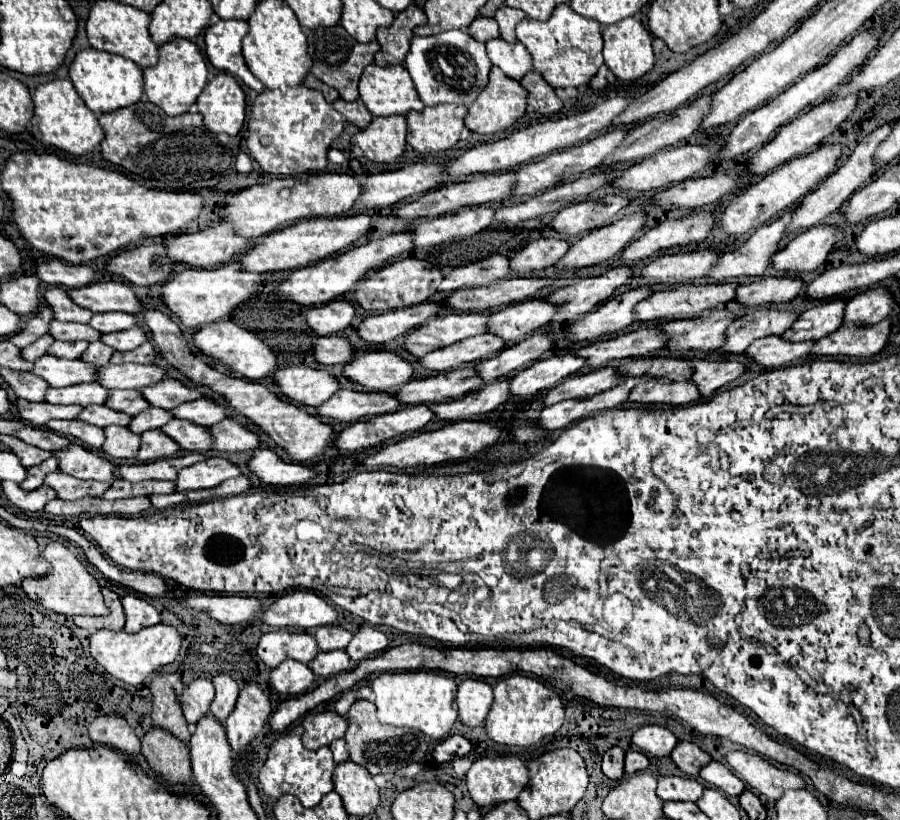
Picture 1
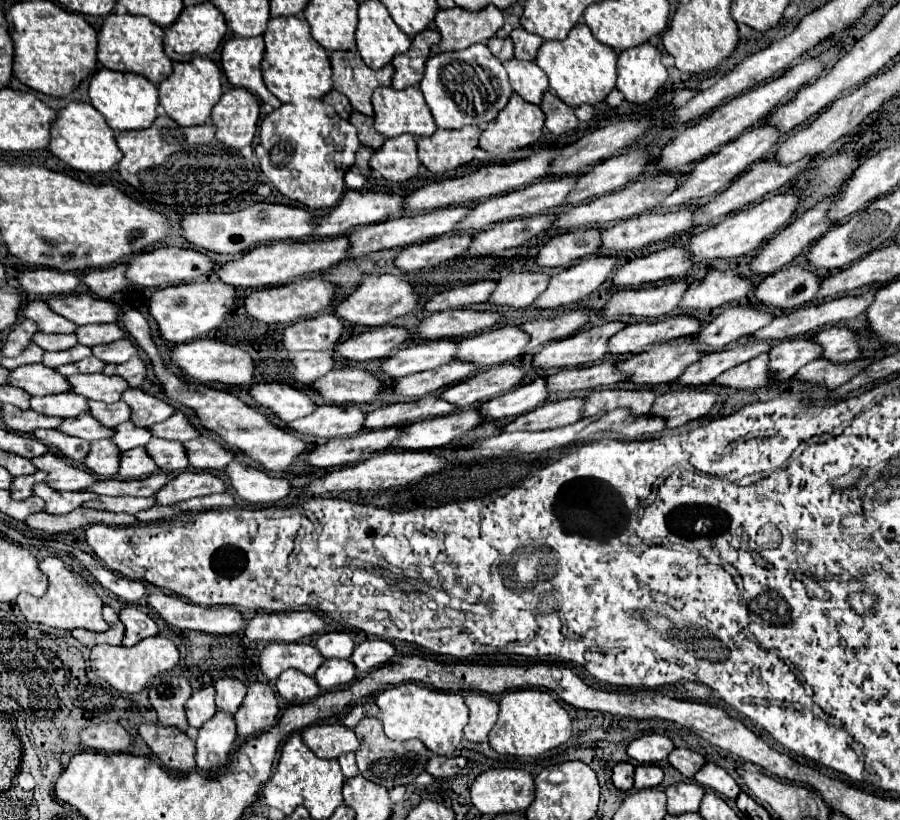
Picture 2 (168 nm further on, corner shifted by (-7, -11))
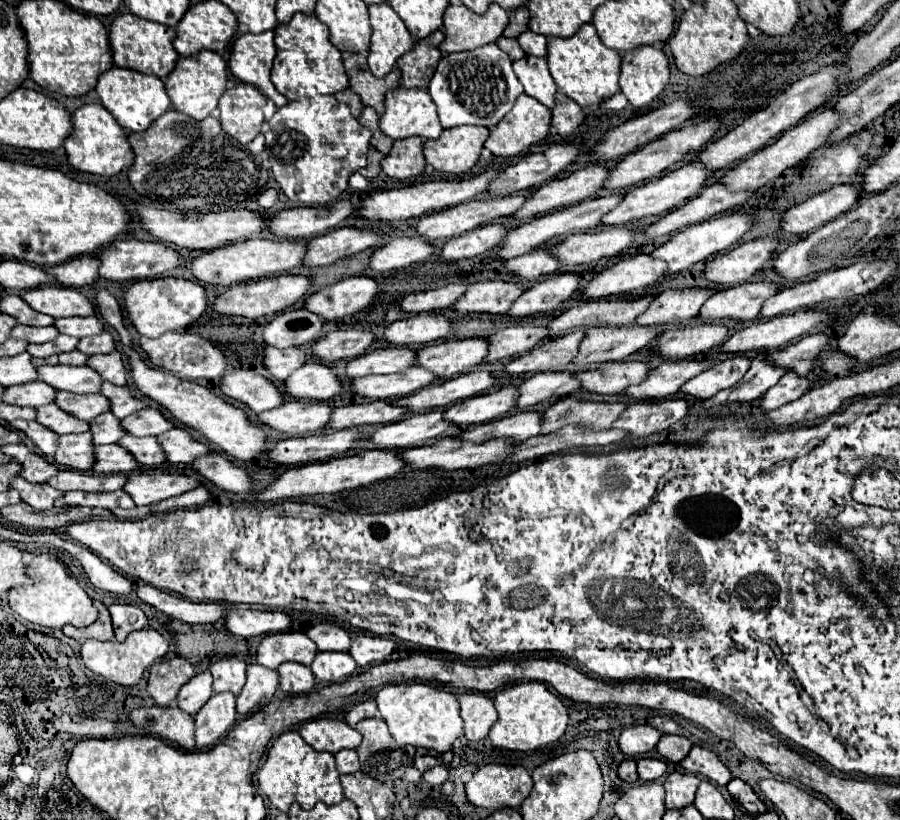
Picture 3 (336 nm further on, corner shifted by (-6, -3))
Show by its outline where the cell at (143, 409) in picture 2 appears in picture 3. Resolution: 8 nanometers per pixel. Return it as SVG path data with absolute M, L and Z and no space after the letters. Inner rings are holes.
M104 382L102 384L102 396L106 396L110 400L110 412L118 420L122 420L122 418L126 418L126 416L144 408L144 404L140 400L136 400L128 394L126 386L114 386L114 384Z

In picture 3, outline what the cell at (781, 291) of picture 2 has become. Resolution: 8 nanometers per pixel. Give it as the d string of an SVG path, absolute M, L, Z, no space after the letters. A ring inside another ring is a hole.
M748 282L728 290L720 290L712 294L698 312L698 320L738 320L752 322L758 318L758 312L766 298L774 296L778 286L772 282Z

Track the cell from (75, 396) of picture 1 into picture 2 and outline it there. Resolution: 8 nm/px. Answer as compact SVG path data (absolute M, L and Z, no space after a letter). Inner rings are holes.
M75 392L65 394L53 394L53 396L33 396L31 408L45 416L79 416L83 412L89 412L89 400L85 396L79 396Z

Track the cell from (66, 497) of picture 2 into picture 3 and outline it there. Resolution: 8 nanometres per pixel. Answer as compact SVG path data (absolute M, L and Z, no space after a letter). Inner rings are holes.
M14 476L14 480L10 480L10 488L20 492L22 502L38 510L50 510L54 506L54 500L60 496L60 492L54 490L52 486L32 484L32 482L26 482L22 476Z

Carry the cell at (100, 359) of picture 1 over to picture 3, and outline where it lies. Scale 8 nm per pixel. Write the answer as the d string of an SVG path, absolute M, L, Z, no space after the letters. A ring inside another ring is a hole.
M74 350L74 352L50 356L50 358L34 358L34 366L42 366L42 364L70 364L70 366L84 366L86 360L88 360L86 354Z

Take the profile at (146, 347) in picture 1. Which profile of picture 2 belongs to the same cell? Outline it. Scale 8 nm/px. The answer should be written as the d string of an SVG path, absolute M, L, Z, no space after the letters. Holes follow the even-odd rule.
M135 356L131 360L123 362L123 364L107 364L107 368L103 372L109 374L109 376L111 374L117 374L117 376L125 378L131 388L139 388L141 382L147 376L147 364L139 356Z

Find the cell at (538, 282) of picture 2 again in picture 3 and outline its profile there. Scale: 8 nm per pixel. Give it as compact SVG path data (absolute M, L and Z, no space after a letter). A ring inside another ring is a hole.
M476 282L466 288L466 292L458 298L458 304L454 304L454 312L460 314L460 318L476 312L476 314L504 314L510 304L524 292L524 284L520 282Z

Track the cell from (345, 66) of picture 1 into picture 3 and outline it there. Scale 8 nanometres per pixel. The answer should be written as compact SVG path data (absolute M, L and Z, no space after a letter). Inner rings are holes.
M360 64L360 66L354 66L350 72L350 88L362 98L364 106L372 106L376 108L378 114L384 112L384 96L386 92L390 90L396 90L400 84L400 70L394 68L388 76L384 78L376 78L368 68L366 64Z

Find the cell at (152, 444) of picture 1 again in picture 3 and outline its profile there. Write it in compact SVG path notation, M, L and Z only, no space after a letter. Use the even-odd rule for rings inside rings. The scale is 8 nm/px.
M106 444L106 446L94 446L94 468L96 474L126 474L138 468L138 462L134 456L130 456L124 448L118 444Z

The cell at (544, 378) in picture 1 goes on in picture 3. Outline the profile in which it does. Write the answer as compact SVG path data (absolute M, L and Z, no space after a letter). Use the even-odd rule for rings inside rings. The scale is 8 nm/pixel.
M500 388L496 392L472 396L470 400L460 400L458 404L452 404L444 410L444 416L450 424L456 426L474 426L474 424L486 424L490 420L506 416L518 398L516 388Z

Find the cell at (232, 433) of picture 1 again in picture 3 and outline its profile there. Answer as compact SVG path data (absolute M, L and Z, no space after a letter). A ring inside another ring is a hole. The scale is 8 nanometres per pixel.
M174 428L158 436L158 444L170 464L188 464L190 460L208 454L208 446L192 440L192 436L182 428Z

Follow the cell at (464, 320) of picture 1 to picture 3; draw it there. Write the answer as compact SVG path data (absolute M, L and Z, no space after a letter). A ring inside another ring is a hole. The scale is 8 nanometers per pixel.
M380 348L362 354L346 364L348 378L362 378L368 374L394 374L414 364L414 352L408 348Z

